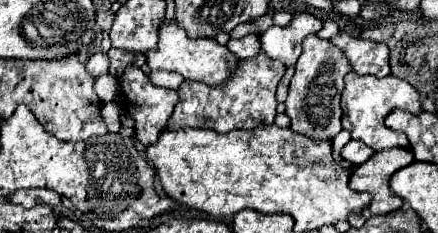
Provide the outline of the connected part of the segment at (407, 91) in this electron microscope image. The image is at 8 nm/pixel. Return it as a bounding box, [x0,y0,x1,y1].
[341,71,422,151]

